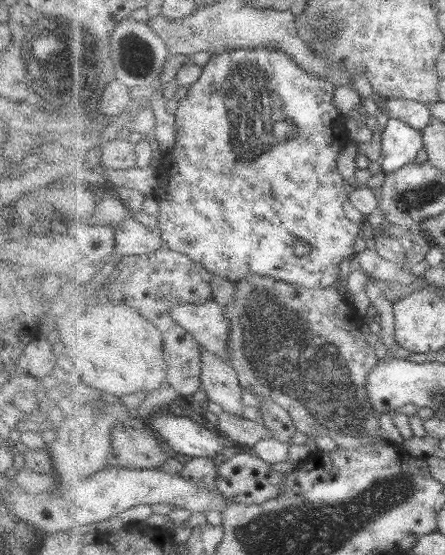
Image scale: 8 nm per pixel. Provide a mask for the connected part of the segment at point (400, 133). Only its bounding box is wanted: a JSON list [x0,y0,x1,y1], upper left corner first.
[376,118,424,174]

